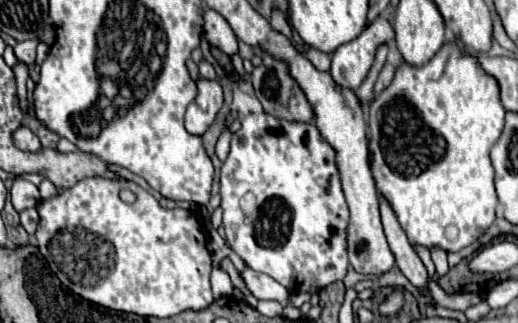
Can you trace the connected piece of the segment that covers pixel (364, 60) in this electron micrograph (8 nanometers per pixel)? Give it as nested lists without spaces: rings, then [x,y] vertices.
[[[379,16],[361,32],[359,38],[335,50],[331,58],[333,80],[343,88],[357,90],[367,78],[377,46],[389,40],[393,40],[393,26],[387,22],[385,16]]]

